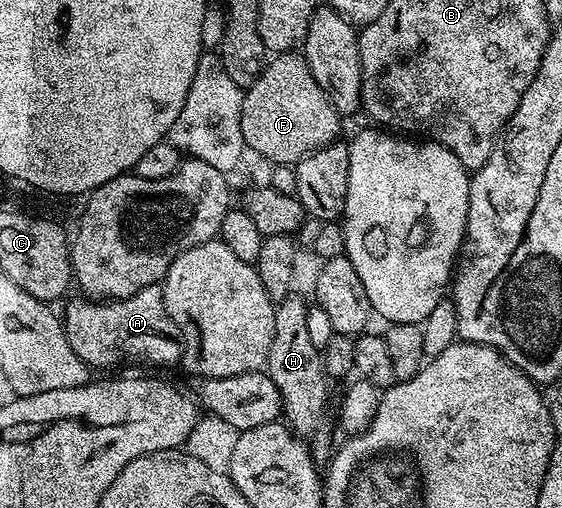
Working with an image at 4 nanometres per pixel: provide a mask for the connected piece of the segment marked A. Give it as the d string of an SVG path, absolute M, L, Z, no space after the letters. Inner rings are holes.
M162 284L145 287L120 301L96 303L91 299L78 300L68 303L67 314L63 313L61 320L69 346L92 370L119 365L123 357L128 357L131 361L144 361L147 365L175 365L182 359L183 349L185 350L183 330L177 327L177 323L173 323L173 319L165 311Z

